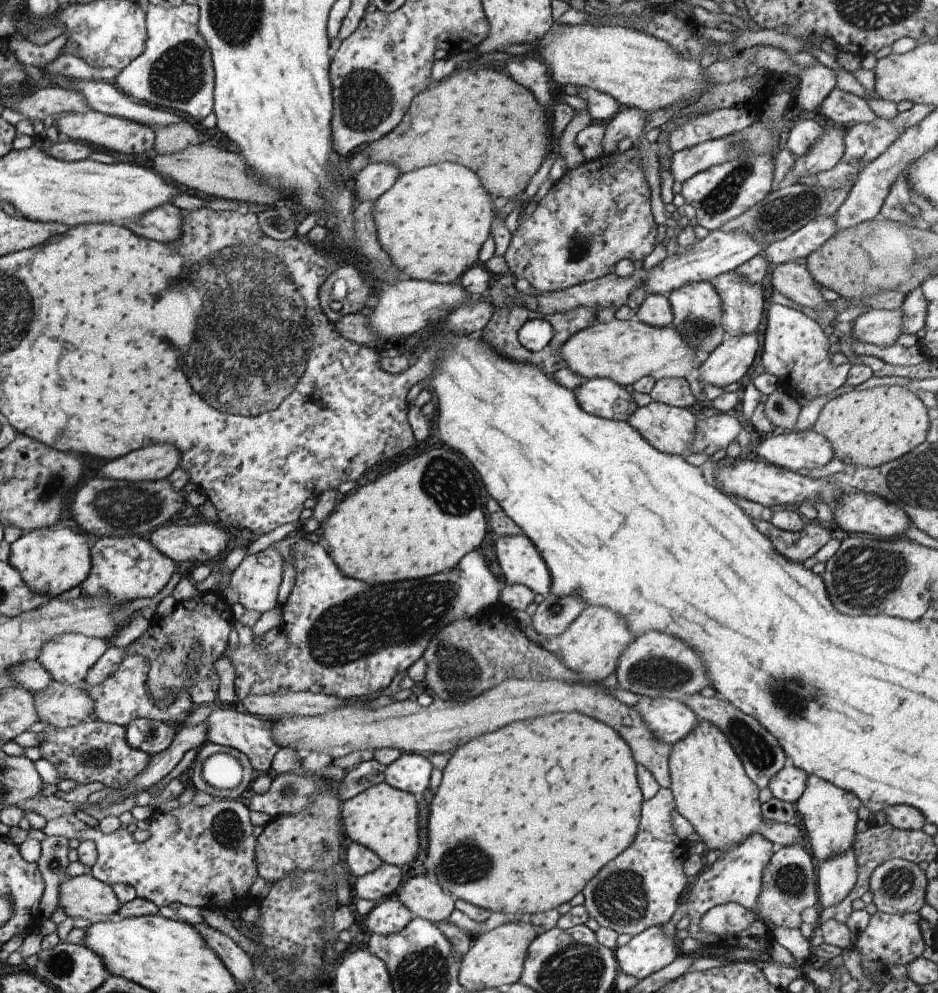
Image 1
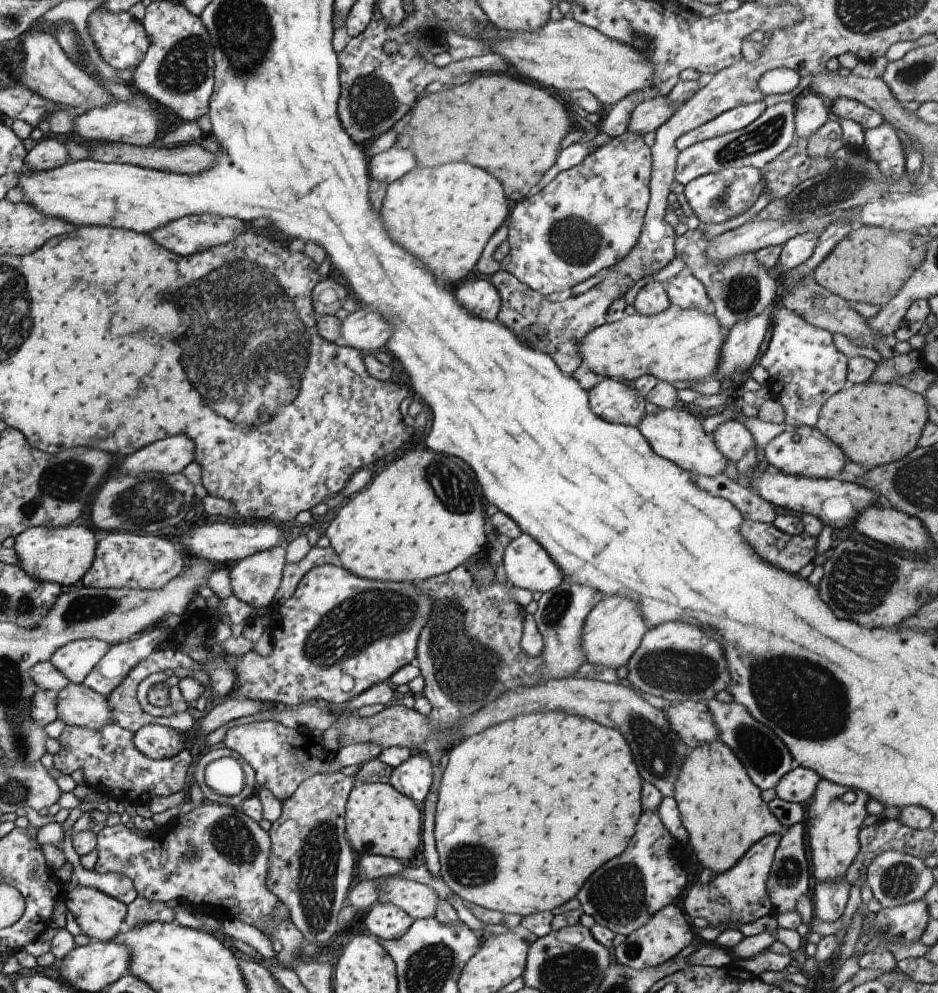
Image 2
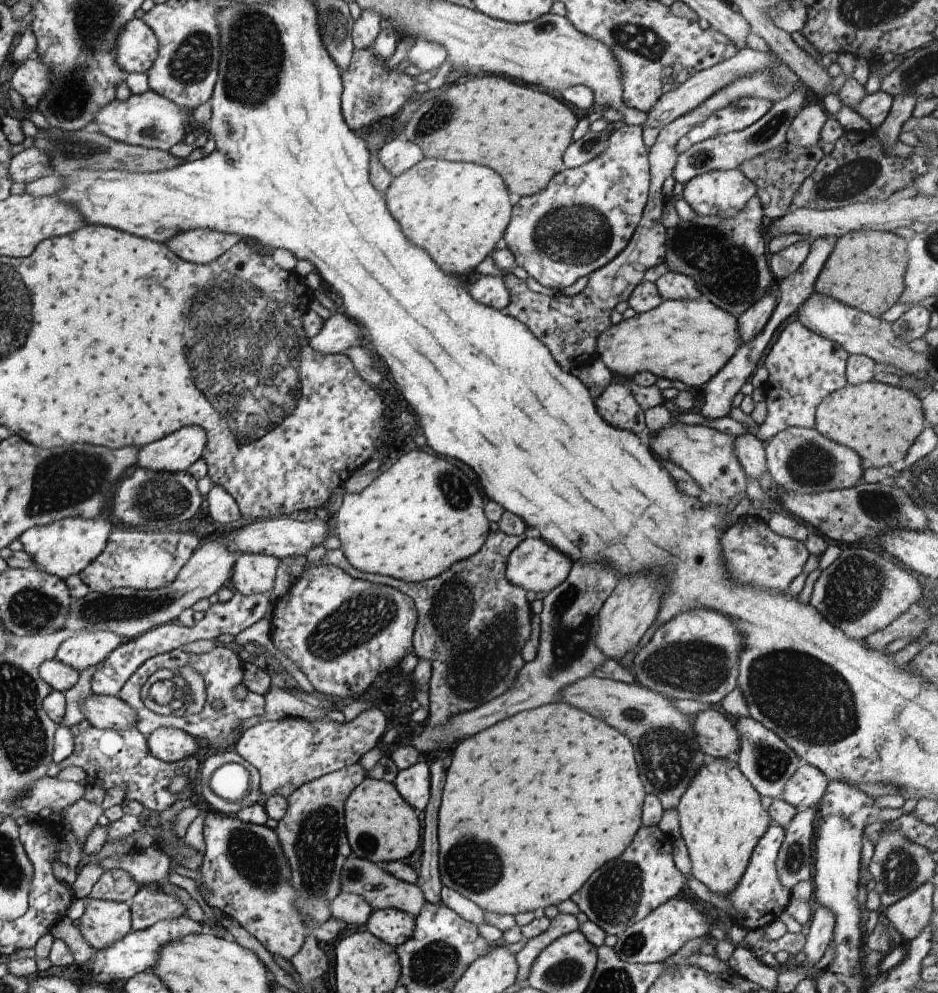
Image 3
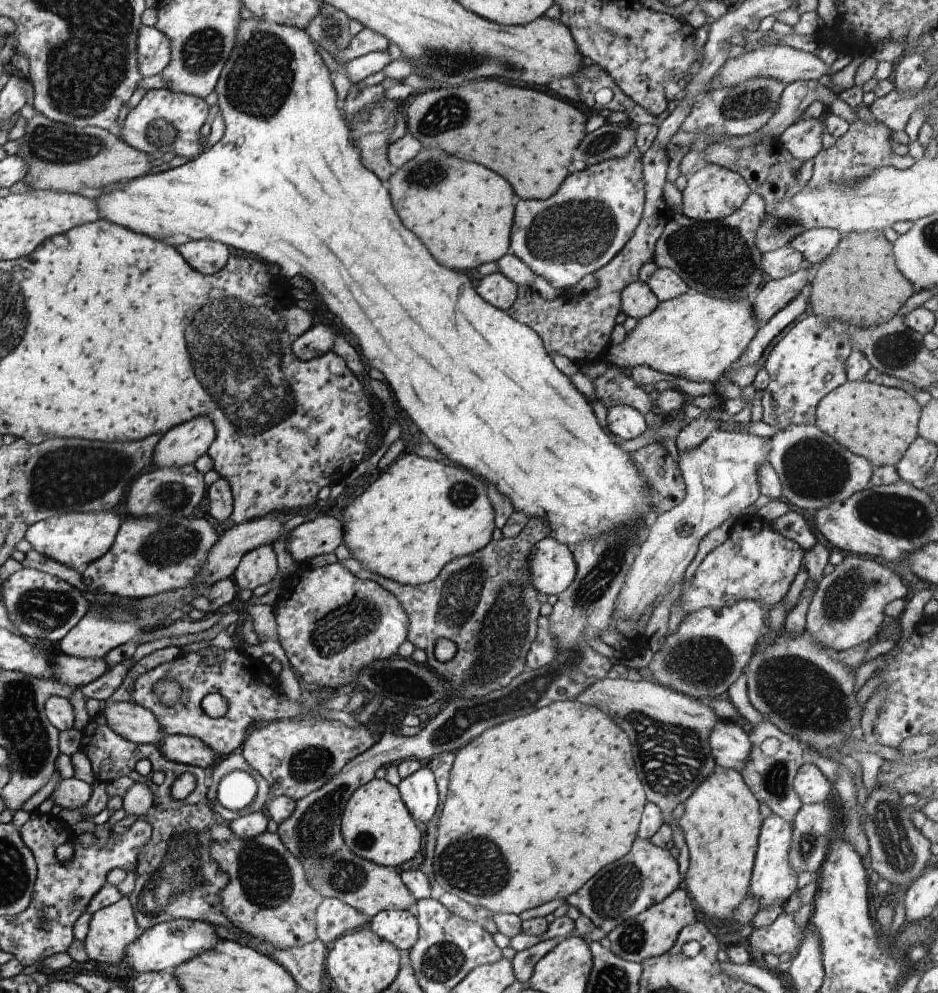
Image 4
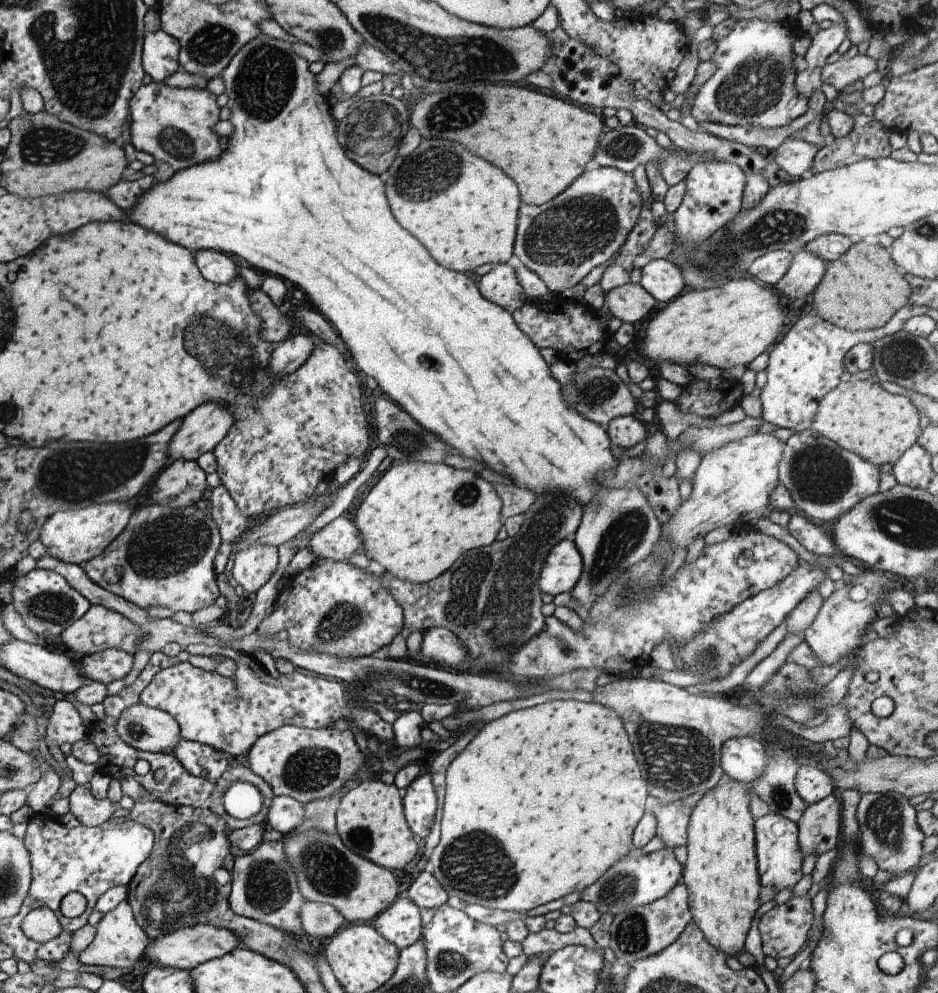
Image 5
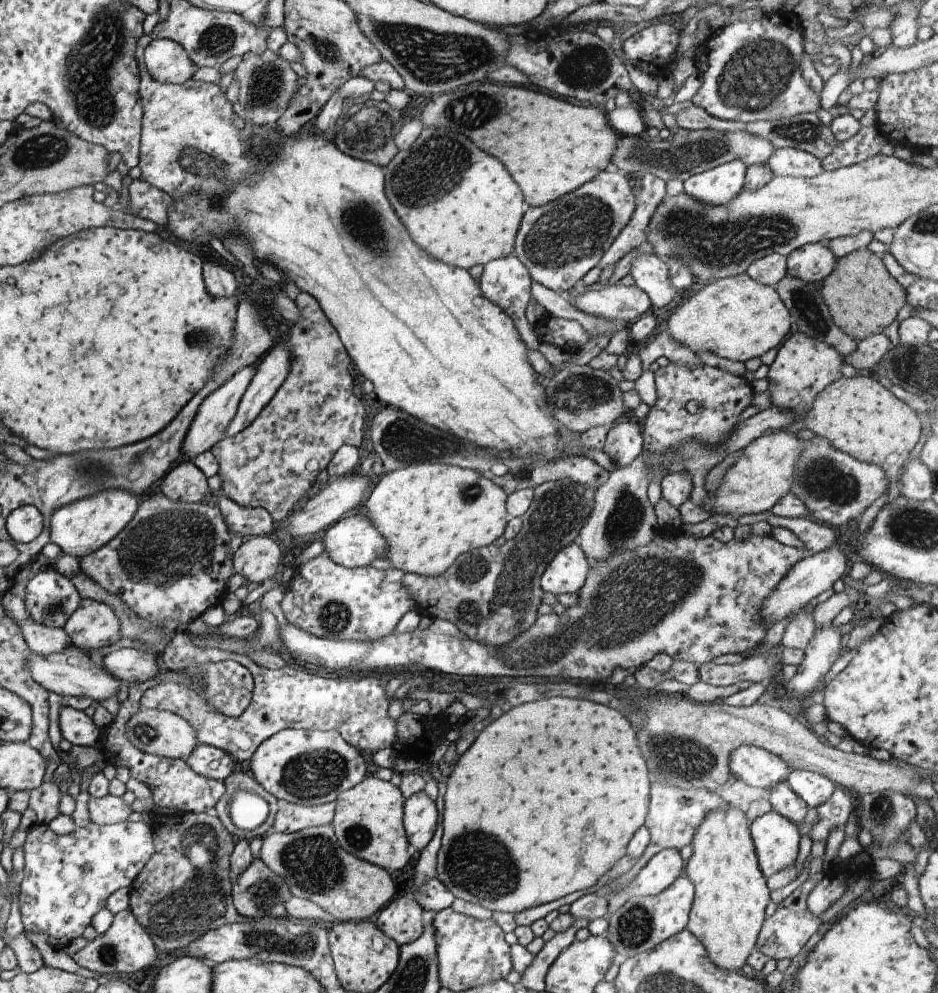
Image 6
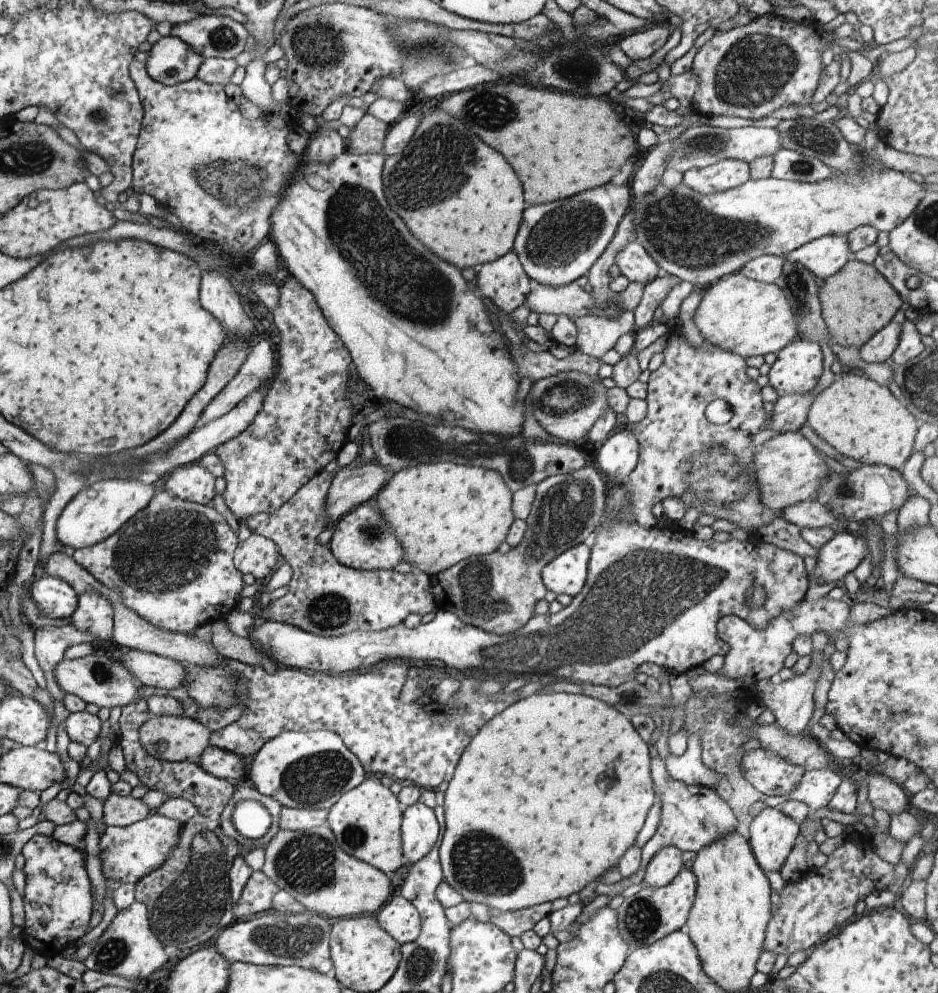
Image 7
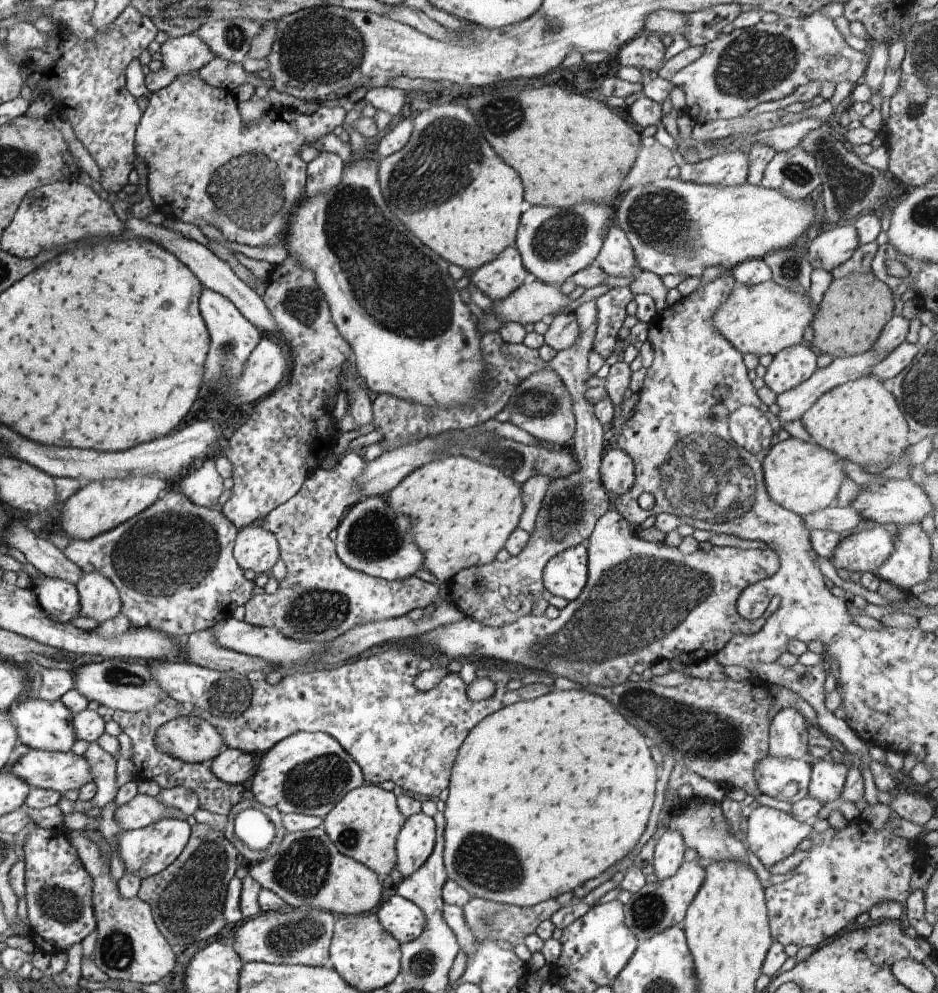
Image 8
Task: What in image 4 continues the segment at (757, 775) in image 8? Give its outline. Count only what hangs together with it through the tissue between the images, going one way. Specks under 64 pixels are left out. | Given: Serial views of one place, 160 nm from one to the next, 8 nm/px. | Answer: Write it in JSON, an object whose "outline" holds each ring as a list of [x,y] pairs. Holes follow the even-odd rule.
{"outline":[[[720,719],[709,734],[709,746],[714,766],[740,772],[749,759],[752,743],[738,723]]]}

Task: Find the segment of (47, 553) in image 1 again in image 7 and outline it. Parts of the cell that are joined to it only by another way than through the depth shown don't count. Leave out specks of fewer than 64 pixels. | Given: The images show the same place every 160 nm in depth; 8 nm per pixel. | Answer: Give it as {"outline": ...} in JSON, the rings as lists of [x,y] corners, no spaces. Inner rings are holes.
{"outline":[[[119,475],[91,479],[91,483],[68,502],[56,522],[56,536],[60,547],[80,549],[106,540],[129,523],[138,512],[149,507],[152,496],[154,484],[144,486],[139,480],[130,482],[130,479]]]}

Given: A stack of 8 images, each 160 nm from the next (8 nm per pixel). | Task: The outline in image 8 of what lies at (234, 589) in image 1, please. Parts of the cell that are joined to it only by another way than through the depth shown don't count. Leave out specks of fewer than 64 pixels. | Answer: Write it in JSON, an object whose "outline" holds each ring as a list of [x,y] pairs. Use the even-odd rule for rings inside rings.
{"outline":[[[260,526],[244,527],[237,534],[233,555],[240,568],[250,568],[257,576],[270,574],[272,566],[281,558],[279,542]]]}

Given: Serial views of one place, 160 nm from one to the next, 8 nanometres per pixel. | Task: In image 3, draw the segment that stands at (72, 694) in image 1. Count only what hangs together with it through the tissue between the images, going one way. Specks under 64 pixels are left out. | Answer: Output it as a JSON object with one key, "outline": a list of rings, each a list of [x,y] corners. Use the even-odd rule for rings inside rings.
{"outline":[[[92,693],[80,705],[84,718],[97,729],[135,732],[137,712],[121,697]]]}

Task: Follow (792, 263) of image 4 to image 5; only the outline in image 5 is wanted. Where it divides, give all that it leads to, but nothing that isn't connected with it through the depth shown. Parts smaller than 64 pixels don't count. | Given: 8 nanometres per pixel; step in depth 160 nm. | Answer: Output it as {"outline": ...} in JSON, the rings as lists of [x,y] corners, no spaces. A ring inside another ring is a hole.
{"outline":[[[778,249],[758,257],[748,267],[747,274],[752,279],[774,288],[774,285],[788,272],[794,254]]]}

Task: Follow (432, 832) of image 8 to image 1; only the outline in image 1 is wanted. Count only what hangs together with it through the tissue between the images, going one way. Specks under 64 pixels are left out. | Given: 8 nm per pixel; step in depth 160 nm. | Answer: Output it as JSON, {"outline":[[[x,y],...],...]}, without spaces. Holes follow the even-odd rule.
{"outline":[[[404,753],[385,766],[385,781],[390,786],[420,797],[430,782],[433,765],[427,754]]]}

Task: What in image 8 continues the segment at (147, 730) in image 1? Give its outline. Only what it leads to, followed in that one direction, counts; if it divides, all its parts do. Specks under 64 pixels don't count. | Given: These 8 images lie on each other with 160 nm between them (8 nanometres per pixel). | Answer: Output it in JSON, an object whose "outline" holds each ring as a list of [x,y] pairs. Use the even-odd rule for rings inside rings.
{"outline":[[[240,749],[223,750],[208,767],[223,783],[231,785],[241,785],[255,773],[254,756]]]}

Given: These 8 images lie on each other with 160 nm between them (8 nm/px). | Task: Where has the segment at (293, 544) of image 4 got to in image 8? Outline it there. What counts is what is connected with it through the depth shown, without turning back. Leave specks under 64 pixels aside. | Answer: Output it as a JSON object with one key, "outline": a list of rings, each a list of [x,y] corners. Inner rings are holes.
{"outline":[[[384,497],[358,500],[342,517],[336,528],[335,551],[341,562],[373,577],[389,581],[411,577],[423,568],[422,552],[409,531],[409,518],[394,512]]]}

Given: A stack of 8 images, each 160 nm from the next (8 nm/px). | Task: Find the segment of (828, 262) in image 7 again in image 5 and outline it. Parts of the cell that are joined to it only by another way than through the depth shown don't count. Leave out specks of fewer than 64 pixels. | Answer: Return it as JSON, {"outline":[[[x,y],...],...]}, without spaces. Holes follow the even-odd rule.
{"outline":[[[797,251],[788,272],[773,289],[780,297],[786,296],[788,300],[811,297],[814,288],[818,286],[818,281],[824,276],[826,265],[826,261],[810,251]]]}

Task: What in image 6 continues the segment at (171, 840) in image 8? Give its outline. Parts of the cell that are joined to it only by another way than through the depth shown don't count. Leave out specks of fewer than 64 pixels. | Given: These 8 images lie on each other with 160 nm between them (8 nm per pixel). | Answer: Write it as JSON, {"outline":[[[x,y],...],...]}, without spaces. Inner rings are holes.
{"outline":[[[124,821],[111,825],[90,823],[76,827],[73,834],[67,835],[59,835],[49,825],[36,822],[26,831],[23,844],[25,867],[18,890],[21,919],[26,931],[48,934],[48,942],[56,950],[62,949],[62,944],[68,944],[72,938],[82,936],[92,916],[102,910],[108,897],[119,888],[130,888],[132,881],[155,853],[151,826],[144,821]]]}

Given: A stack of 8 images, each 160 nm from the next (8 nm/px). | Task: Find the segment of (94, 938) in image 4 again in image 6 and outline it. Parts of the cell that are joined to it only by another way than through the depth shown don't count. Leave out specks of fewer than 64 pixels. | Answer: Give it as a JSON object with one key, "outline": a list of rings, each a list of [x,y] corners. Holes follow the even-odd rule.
{"outline":[[[129,909],[118,912],[114,915],[111,926],[103,934],[97,936],[72,957],[81,967],[89,971],[106,974],[132,974],[141,968],[156,964],[154,960],[158,953],[157,945],[153,937],[148,933]]]}

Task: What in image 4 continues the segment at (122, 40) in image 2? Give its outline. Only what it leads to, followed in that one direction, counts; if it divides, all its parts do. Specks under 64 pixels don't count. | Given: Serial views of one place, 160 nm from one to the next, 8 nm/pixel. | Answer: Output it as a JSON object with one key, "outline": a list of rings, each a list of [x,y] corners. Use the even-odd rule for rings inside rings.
{"outline":[[[142,25],[137,32],[137,65],[142,77],[162,74],[171,59],[169,36],[153,26]]]}

